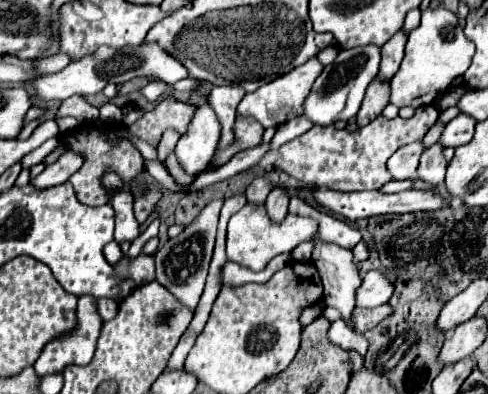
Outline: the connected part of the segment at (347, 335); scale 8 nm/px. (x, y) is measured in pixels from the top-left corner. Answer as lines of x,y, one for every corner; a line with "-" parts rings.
338,319
338,321
332,321
332,323
330,323
328,339
330,339
334,345
340,345
342,349
356,347
356,351
358,351
358,353
366,355
368,341
366,341
362,335
352,333
352,329
348,329
348,327
344,325
344,321
342,321
342,319

